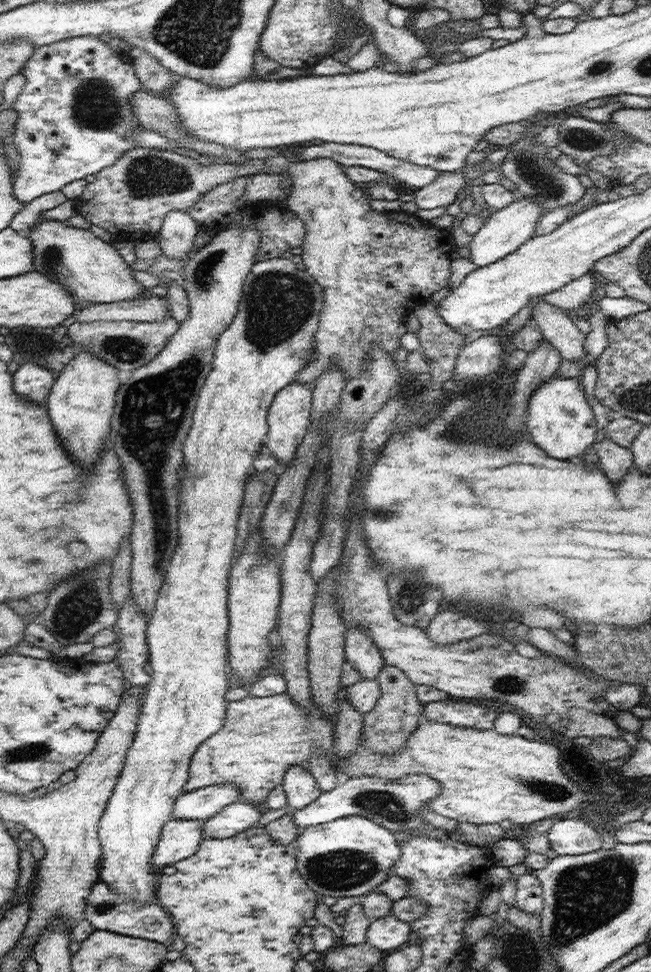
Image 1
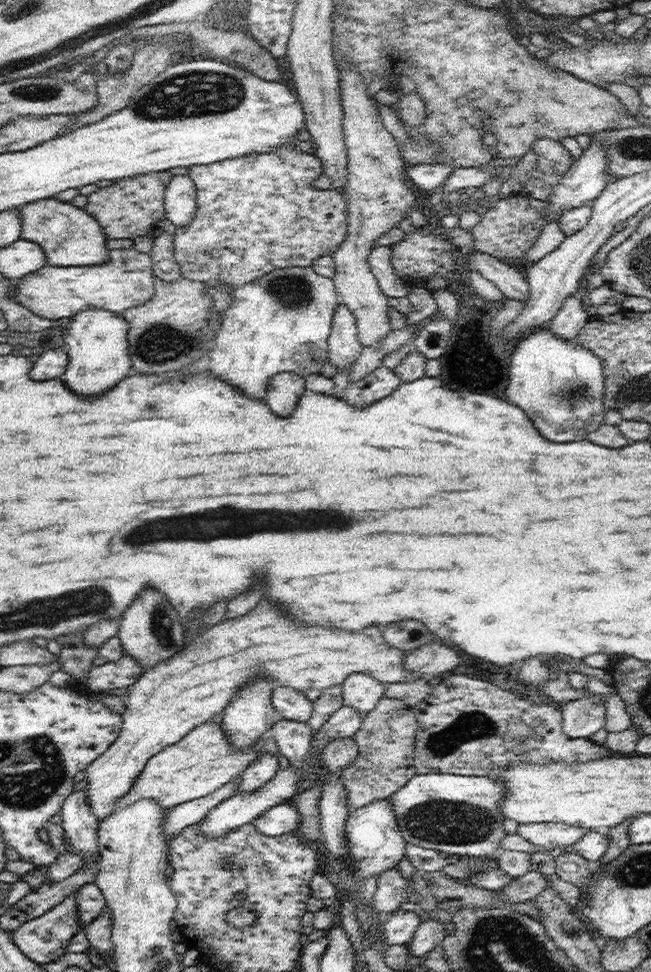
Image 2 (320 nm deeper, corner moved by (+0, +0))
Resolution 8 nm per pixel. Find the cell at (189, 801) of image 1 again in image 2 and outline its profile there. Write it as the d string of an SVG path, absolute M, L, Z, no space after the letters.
M260 753L241 774L236 793L250 792L259 789L272 780L279 772L278 757L274 753Z

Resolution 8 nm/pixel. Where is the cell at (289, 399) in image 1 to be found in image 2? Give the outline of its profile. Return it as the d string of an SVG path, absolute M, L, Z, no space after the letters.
M281 372L271 376L264 402L272 408L274 414L290 416L306 390L305 377L295 372Z

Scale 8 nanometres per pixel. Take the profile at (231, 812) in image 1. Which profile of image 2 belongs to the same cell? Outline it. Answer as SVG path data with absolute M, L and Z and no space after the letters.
M280 802L256 817L252 823L262 834L274 837L295 833L300 822L301 818L297 808Z

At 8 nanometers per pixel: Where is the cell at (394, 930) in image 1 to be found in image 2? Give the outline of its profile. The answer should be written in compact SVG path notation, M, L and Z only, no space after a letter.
M399 910L385 916L381 924L382 942L386 945L408 944L421 923L420 916L412 911Z

